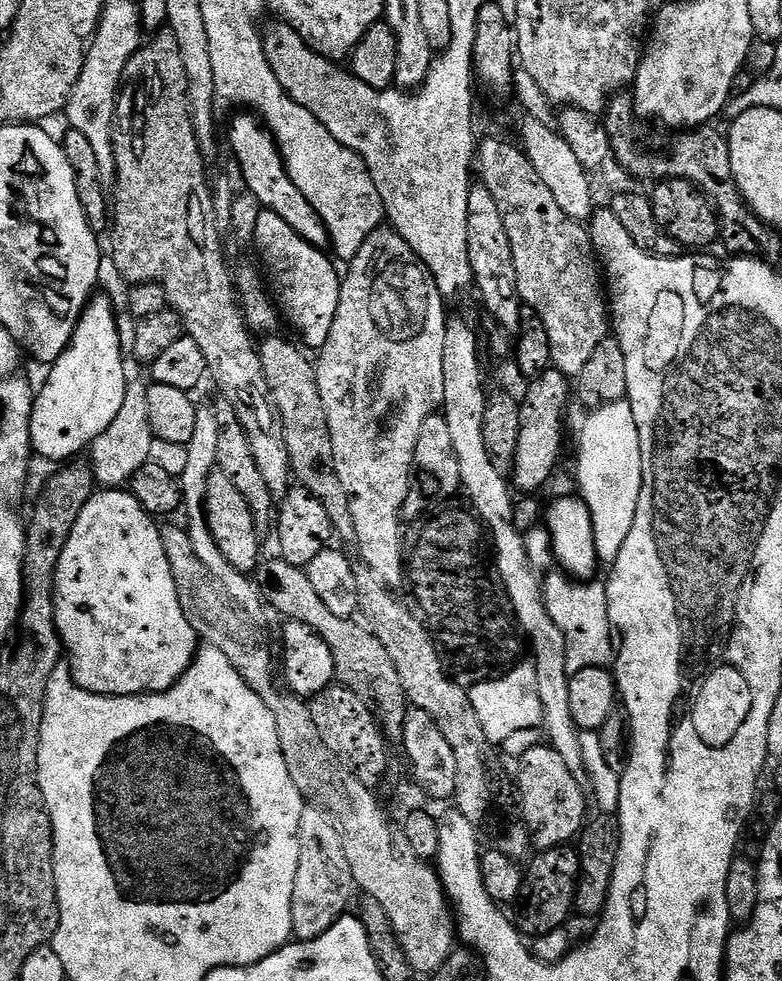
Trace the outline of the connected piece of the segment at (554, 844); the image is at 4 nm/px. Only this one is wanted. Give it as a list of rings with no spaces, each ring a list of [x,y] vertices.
[[[541,742],[518,760],[518,766],[520,766],[518,803],[533,845],[543,850],[562,848],[575,841],[589,819],[590,800],[589,797],[588,800],[584,797],[585,785],[578,778],[574,778],[574,774],[570,774],[570,766],[566,766],[562,754],[558,754],[558,750],[554,750],[547,743]]]

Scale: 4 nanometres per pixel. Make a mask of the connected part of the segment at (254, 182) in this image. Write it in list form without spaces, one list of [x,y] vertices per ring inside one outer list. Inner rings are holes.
[[[255,114],[244,115],[248,116],[233,118],[232,125],[228,128],[228,144],[232,147],[233,158],[236,159],[235,167],[241,172],[242,184],[248,187],[245,188],[247,195],[253,196],[263,211],[278,214],[278,218],[282,218],[282,222],[286,222],[286,226],[290,226],[290,230],[294,230],[294,234],[298,234],[313,248],[327,249],[330,244],[328,227],[322,222],[318,210],[314,210],[314,206],[310,206],[310,202],[306,202],[306,194],[302,194],[302,190],[298,190],[298,186],[294,186],[294,182],[284,165],[280,147],[276,145],[276,137],[264,127],[259,116]]]

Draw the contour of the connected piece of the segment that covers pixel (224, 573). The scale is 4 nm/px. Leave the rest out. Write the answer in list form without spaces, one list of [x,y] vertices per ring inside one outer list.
[[[197,407],[196,417],[194,418],[194,434],[190,437],[190,442],[187,445],[189,459],[186,462],[186,471],[178,478],[180,491],[184,494],[182,508],[185,513],[188,511],[186,531],[190,542],[194,546],[194,554],[198,554],[198,562],[202,562],[202,566],[206,566],[206,570],[212,575],[213,580],[237,605],[249,606],[248,604],[258,600],[257,589],[254,587],[253,581],[252,584],[248,581],[251,579],[245,573],[234,570],[234,566],[230,566],[230,562],[226,560],[222,550],[218,548],[218,542],[208,525],[208,517],[204,515],[204,499],[208,490],[208,479],[210,479],[213,472],[217,471],[219,429],[215,407]]]

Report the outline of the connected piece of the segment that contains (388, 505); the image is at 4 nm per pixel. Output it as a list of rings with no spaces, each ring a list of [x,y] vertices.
[[[381,226],[362,242],[358,254],[347,265],[348,273],[343,273],[340,281],[340,301],[338,302],[338,314],[334,318],[334,326],[330,326],[330,338],[326,338],[326,346],[319,349],[315,357],[316,377],[318,378],[318,390],[322,398],[322,406],[326,409],[326,418],[330,426],[330,442],[334,446],[334,470],[338,470],[338,478],[342,478],[342,490],[346,490],[350,502],[350,514],[354,514],[354,532],[356,534],[355,547],[360,548],[359,559],[370,565],[376,575],[385,581],[401,579],[402,569],[406,564],[406,544],[400,541],[400,524],[402,525],[402,509],[406,498],[410,481],[414,476],[416,463],[416,443],[418,434],[422,431],[422,422],[426,418],[437,415],[443,409],[446,398],[446,382],[442,379],[442,353],[446,346],[446,326],[449,317],[444,316],[444,304],[446,298],[438,290],[430,270],[414,254],[414,250],[400,237],[390,226]]]

